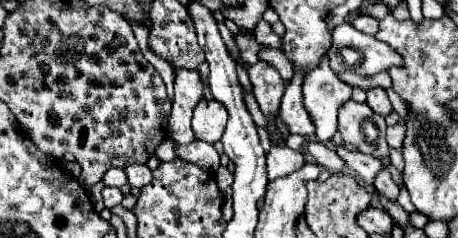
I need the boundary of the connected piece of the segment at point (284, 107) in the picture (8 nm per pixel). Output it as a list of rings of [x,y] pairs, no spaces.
[[[294,74],[293,78],[285,88],[283,100],[281,100],[281,112],[279,118],[287,126],[289,134],[301,134],[301,136],[313,136],[315,126],[309,120],[309,114],[303,106],[303,94],[301,94],[301,85],[304,75]]]

